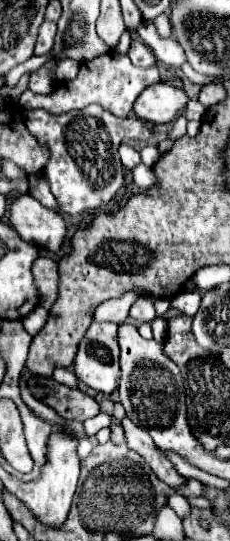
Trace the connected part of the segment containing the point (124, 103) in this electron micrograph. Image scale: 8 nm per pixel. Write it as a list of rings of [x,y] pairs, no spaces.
[[[106,53],[100,55],[96,59],[84,61],[80,65],[80,73],[76,79],[68,81],[66,85],[58,85],[50,95],[35,94],[30,90],[25,90],[19,97],[18,103],[25,109],[46,109],[48,113],[60,115],[60,113],[68,113],[72,109],[82,109],[90,103],[100,103],[102,107],[106,107],[110,113],[114,113],[116,117],[128,117],[128,113],[132,111],[132,103],[134,99],[148,87],[160,81],[160,73],[158,67],[134,67],[132,61],[128,59],[128,55],[114,55],[114,53]]]

